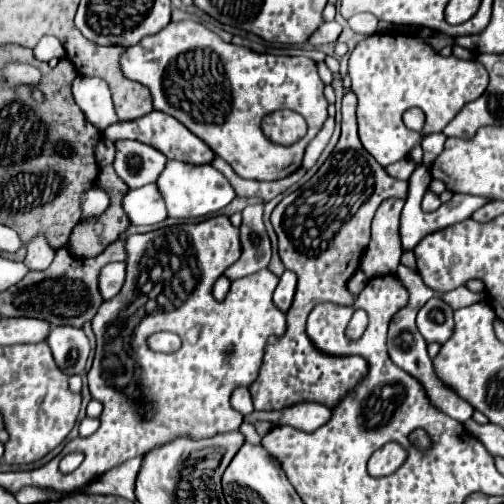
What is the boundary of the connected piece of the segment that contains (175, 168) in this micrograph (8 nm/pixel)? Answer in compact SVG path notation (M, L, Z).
M167 161L167 167L157 179L159 191L163 193L169 217L189 219L189 217L205 217L209 213L221 211L225 205L229 205L235 199L235 191L229 185L229 181L211 165L189 165L181 161Z

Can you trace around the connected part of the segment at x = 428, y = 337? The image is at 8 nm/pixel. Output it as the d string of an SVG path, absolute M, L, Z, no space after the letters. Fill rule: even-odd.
M433 297L421 307L417 315L417 327L427 343L443 345L451 339L455 329L453 309L441 297Z

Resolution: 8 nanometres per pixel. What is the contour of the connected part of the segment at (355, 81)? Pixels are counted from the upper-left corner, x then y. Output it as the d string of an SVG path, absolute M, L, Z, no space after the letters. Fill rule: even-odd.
M375 33L375 35L369 35L363 41L359 41L349 57L349 75L351 75L353 91L359 99L357 121L359 121L361 143L377 159L377 163L383 167L387 167L395 161L407 159L411 149L421 145L425 135L441 133L445 129L445 125L467 103L481 97L489 85L489 73L487 73L487 69L483 69L483 65L479 61L463 61L463 59L457 59L455 55L443 57L427 41L423 41L419 37L403 35L403 33ZM409 107L419 107L425 113L425 127L421 133L411 131L403 125L401 115Z

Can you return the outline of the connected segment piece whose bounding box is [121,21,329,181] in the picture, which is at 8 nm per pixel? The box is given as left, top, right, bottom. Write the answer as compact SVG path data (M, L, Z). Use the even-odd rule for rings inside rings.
M195 21L169 23L167 29L159 31L155 37L145 37L139 45L133 45L121 57L121 69L125 77L143 83L151 89L153 107L181 121L191 133L203 139L217 157L225 159L239 177L255 181L277 181L301 167L303 151L307 143L319 133L323 121L327 119L327 99L323 95L323 81L317 75L315 61L307 57L277 57L261 55L247 47L225 43L219 35ZM277 109L293 109L301 113L309 125L307 135L293 145L279 145L271 139L267 141L261 131L261 121L265 115Z

